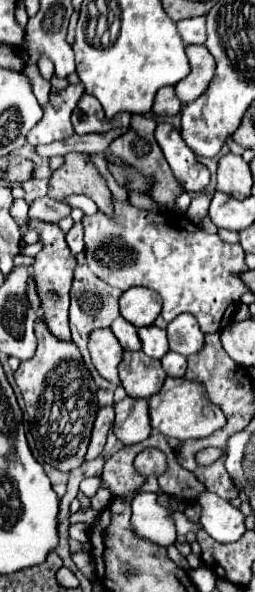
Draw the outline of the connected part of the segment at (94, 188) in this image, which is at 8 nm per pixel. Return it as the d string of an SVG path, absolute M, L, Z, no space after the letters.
M71 152L65 156L65 160L65 166L55 170L49 180L49 198L63 202L71 194L85 194L99 206L103 214L113 216L113 196L105 178L91 164L89 156Z

